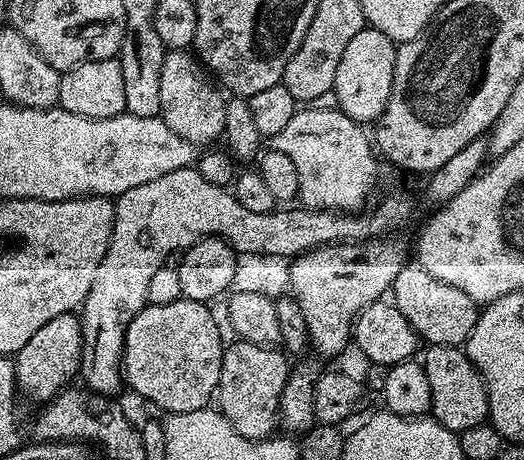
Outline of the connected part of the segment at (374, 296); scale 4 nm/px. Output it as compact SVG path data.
M391 236L373 237L371 241L341 241L338 245L320 245L317 249L310 250L309 253L301 253L289 264L288 277L291 296L296 298L298 307L302 307L302 319L306 319L306 327L308 328L308 339L311 348L316 348L324 357L336 357L343 351L354 337L354 326L356 318L360 316L361 311L366 307L370 307L375 301L381 300L391 290L394 279L398 279L398 271L402 271L406 262L410 257L410 249L403 245L400 241L391 241Z

